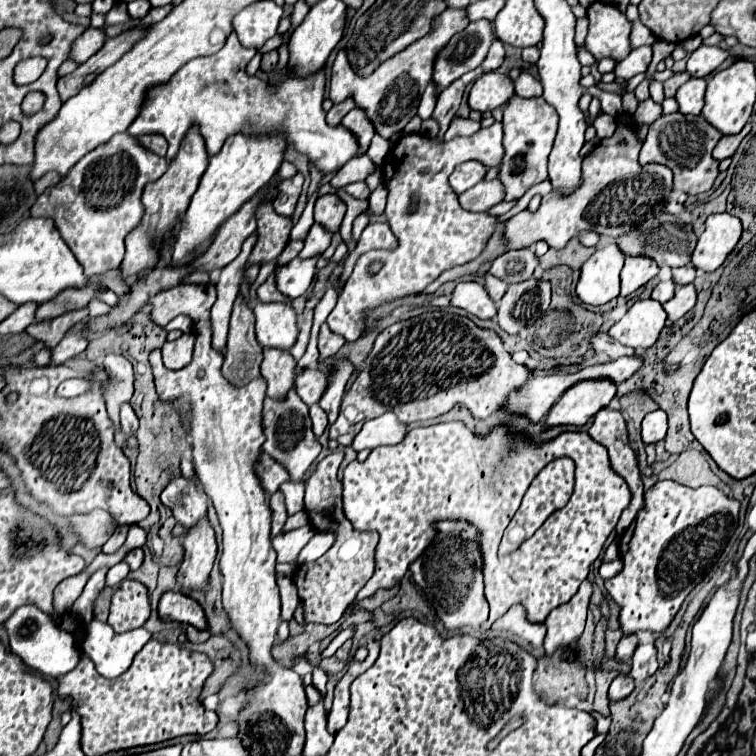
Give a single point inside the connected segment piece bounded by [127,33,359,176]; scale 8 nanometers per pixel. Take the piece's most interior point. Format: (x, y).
(214, 91)

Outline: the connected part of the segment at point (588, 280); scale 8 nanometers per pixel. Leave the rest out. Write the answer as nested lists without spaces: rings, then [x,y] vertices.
[[[615,243],[597,249],[581,267],[575,293],[585,305],[605,305],[619,295],[619,273],[625,255]]]

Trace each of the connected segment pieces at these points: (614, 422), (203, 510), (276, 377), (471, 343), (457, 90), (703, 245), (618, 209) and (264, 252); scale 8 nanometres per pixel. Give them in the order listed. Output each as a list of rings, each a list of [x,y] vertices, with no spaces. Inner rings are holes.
[[[601,409],[601,411],[593,417],[593,423],[591,423],[591,431],[589,431],[589,435],[609,451],[609,461],[613,463],[613,471],[617,471],[619,475],[623,475],[623,479],[625,479],[625,483],[629,483],[629,491],[631,491],[631,495],[633,495],[633,499],[631,499],[627,511],[621,513],[621,519],[619,519],[619,523],[617,523],[617,527],[615,527],[617,535],[621,535],[621,533],[631,525],[631,521],[635,519],[637,511],[639,511],[641,505],[643,505],[643,483],[641,483],[639,467],[637,467],[637,457],[635,457],[635,453],[633,453],[633,449],[631,449],[631,445],[629,445],[627,425],[625,425],[625,419],[623,419],[621,411]]]
[[[171,479],[161,493],[161,501],[165,507],[171,507],[173,517],[183,523],[185,529],[207,517],[207,495],[193,479]]]
[[[263,349],[261,375],[267,381],[267,397],[283,399],[287,391],[293,387],[295,379],[295,359],[289,351]]]
[[[429,311],[383,329],[365,361],[365,369],[357,375],[355,383],[343,395],[341,413],[337,421],[331,425],[331,439],[337,439],[343,445],[351,445],[353,437],[361,431],[363,423],[383,415],[385,411],[397,413],[399,421],[413,423],[425,421],[439,415],[449,413],[453,407],[463,405],[469,409],[473,419],[493,417],[499,413],[501,403],[507,399],[509,391],[521,387],[529,379],[529,369],[517,365],[511,355],[503,349],[503,343],[495,331],[475,327],[475,323],[467,317],[445,313],[445,311]]]
[[[493,41],[489,47],[485,65],[477,67],[475,71],[465,73],[437,97],[437,107],[433,111],[433,119],[439,123],[437,141],[431,141],[429,137],[421,133],[405,135],[397,141],[389,157],[385,159],[383,175],[385,175],[385,185],[389,189],[385,213],[387,213],[391,231],[397,237],[397,249],[393,251],[372,250],[363,254],[346,280],[343,293],[339,295],[337,305],[329,315],[329,329],[341,335],[347,343],[361,337],[361,333],[365,331],[365,321],[367,321],[369,311],[373,311],[375,307],[383,303],[391,303],[395,299],[415,295],[423,291],[429,283],[433,283],[443,271],[455,265],[465,265],[473,261],[483,251],[489,237],[493,235],[497,227],[497,219],[487,213],[469,213],[461,209],[457,195],[451,191],[447,179],[457,163],[465,163],[471,159],[477,159],[487,168],[499,166],[503,159],[501,123],[495,123],[489,129],[481,129],[473,137],[455,137],[453,141],[441,141],[441,139],[457,111],[457,105],[463,99],[465,87],[471,81],[475,81],[479,75],[483,75],[485,71],[495,71],[501,65],[503,55],[505,55],[503,43]],[[397,151],[405,151],[403,159],[399,159]],[[411,195],[419,199],[419,207],[415,213],[409,215],[405,211],[407,211],[407,203],[411,201]],[[375,261],[385,261],[385,267],[380,269],[376,275],[370,275],[369,265]]]
[[[717,213],[707,217],[705,231],[697,239],[697,247],[691,253],[691,263],[701,271],[715,271],[727,255],[733,251],[741,237],[741,221],[729,213]]]
[[[619,125],[615,135],[609,139],[603,139],[585,159],[583,159],[583,185],[571,193],[569,197],[561,197],[557,193],[549,193],[543,197],[543,203],[537,213],[521,211],[519,215],[511,217],[505,223],[503,237],[507,241],[507,251],[511,249],[523,249],[537,241],[545,241],[553,249],[563,249],[571,237],[575,237],[581,231],[595,231],[599,235],[617,237],[621,233],[629,233],[639,223],[643,223],[647,217],[653,217],[663,211],[665,197],[671,193],[673,187],[673,173],[665,165],[645,165],[641,167],[637,161],[641,143],[637,141],[637,133],[631,127]]]
[[[269,201],[261,203],[261,207],[257,209],[259,239],[257,239],[257,245],[249,257],[249,265],[265,263],[265,261],[279,257],[289,241],[291,227],[293,227],[291,219],[277,215]]]

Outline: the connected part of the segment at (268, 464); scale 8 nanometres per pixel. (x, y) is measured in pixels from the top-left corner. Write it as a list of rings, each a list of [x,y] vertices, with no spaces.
[[[265,453],[261,455],[261,463],[257,463],[257,475],[261,477],[267,495],[273,495],[281,483],[289,481],[289,473],[285,471],[285,467],[281,467],[281,463]]]

